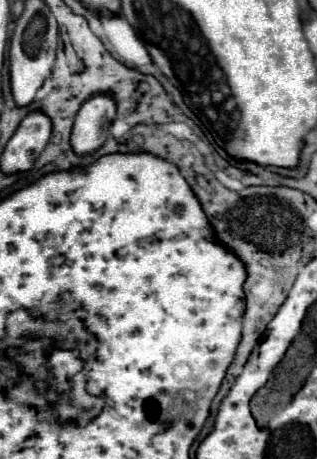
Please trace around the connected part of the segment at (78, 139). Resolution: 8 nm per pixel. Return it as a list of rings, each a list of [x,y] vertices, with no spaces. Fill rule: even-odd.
[[[107,92],[95,94],[79,108],[71,134],[71,146],[77,154],[89,154],[105,142],[107,128],[115,118],[115,108],[117,104]]]

